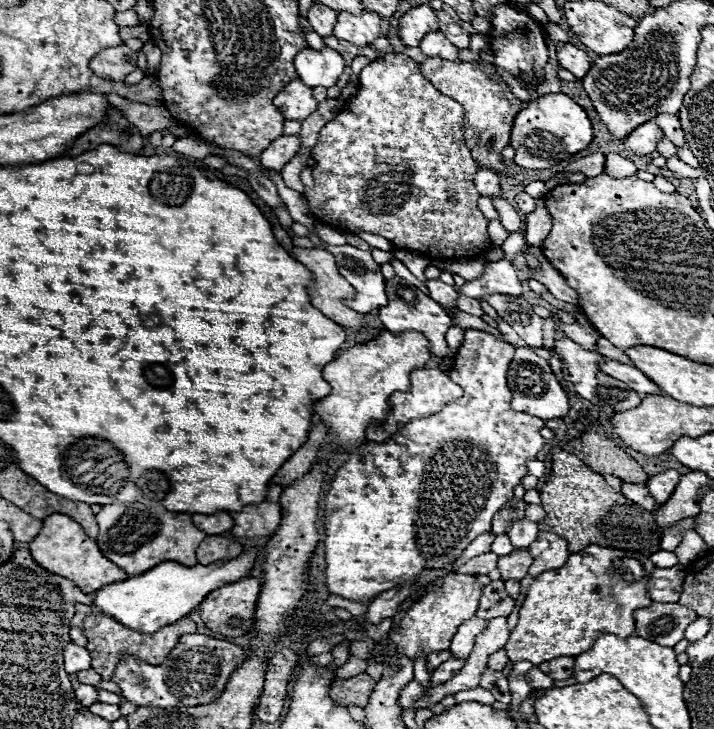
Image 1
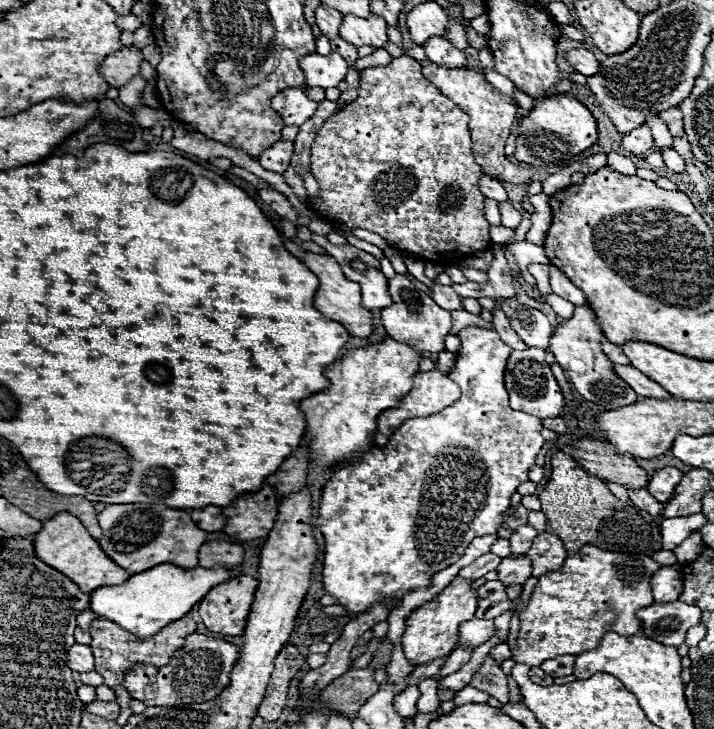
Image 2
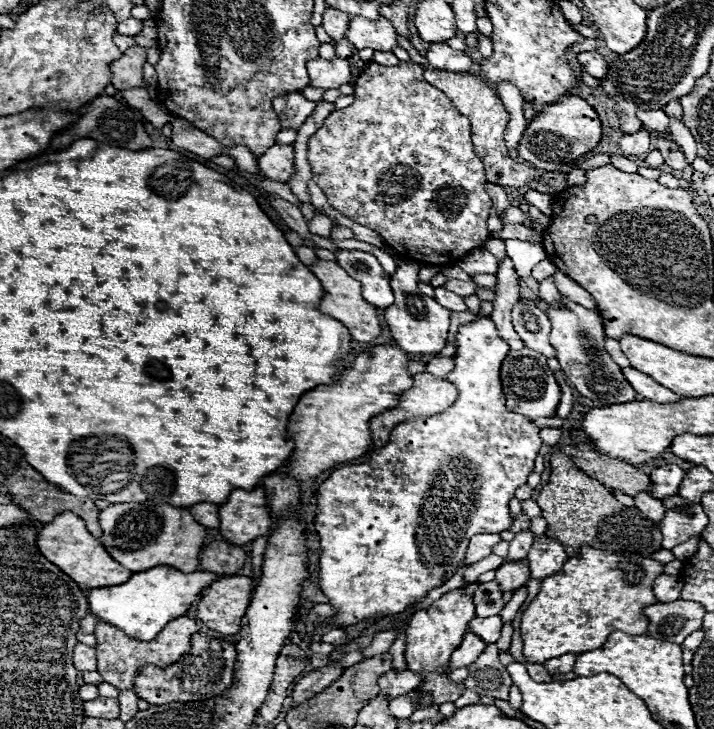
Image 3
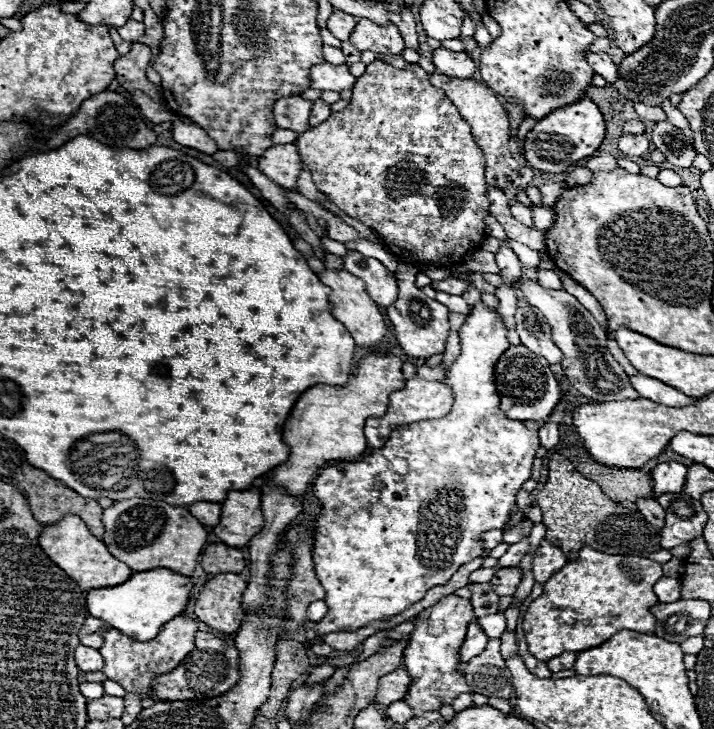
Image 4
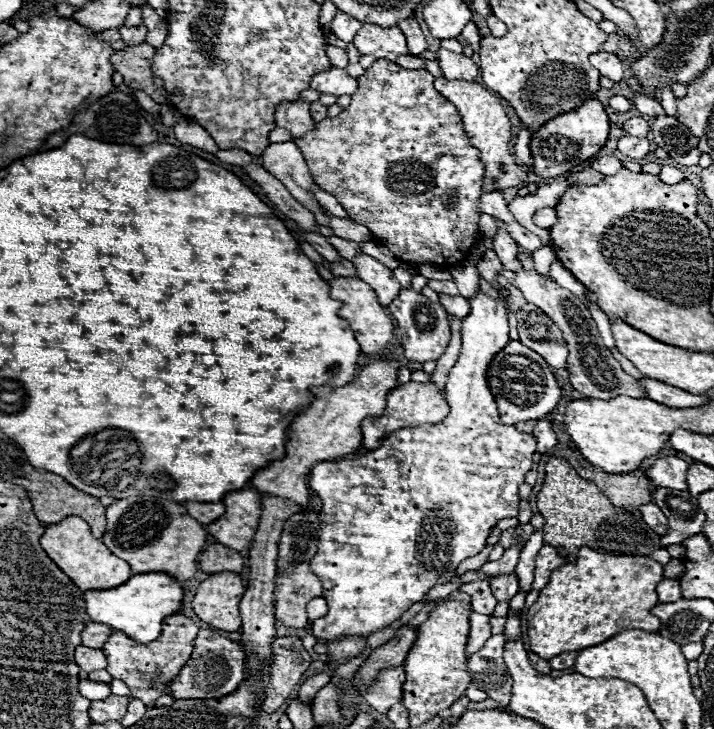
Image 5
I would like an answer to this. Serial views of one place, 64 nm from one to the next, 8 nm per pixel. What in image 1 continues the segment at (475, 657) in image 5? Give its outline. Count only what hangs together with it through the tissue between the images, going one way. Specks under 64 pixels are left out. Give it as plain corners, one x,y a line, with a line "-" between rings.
486,668
482,672
482,676
480,676
480,686
486,688
486,690
490,690
498,702
504,702
504,704
510,702
508,680
506,680
506,676
502,672
494,672
494,670

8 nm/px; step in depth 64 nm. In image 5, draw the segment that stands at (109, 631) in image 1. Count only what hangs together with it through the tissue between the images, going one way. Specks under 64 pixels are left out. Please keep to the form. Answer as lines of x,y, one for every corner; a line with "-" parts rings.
172,614
164,620
162,624
162,634
158,640
154,640
152,644
136,644
136,642
128,642
128,636
124,636
124,632
112,632
112,638
108,640
108,644
104,644
104,654
108,658
108,672
112,678
122,680
128,684
130,688
130,696
142,700
148,708
156,706
156,700
164,694
170,694
170,684
174,680
176,674
180,674
180,670
184,668
184,664
188,662
194,646
192,640
198,634
198,624
184,616
184,614

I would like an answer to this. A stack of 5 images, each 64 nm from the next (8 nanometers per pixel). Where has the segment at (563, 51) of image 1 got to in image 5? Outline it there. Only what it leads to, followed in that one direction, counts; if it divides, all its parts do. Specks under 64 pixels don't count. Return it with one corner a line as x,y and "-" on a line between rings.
598,52
598,54
590,56
590,62
594,64
594,68
600,70
602,76
606,76
614,82
620,82
624,78
624,64
620,62
620,58
616,54

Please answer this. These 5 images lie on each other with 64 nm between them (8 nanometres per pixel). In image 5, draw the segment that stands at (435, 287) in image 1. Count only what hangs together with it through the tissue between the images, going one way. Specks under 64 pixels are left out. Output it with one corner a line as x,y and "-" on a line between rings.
442,294
440,296
440,304
446,308
448,314
452,314
456,318
464,318
470,312
470,302
464,296
448,296
448,294

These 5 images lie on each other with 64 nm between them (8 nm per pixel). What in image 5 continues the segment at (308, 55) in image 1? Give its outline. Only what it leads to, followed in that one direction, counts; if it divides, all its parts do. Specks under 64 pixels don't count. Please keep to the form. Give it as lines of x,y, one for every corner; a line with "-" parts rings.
330,68
326,72
320,72
312,78
310,84
312,90
318,90
320,94
332,94
332,96
352,96
352,92
358,90
358,80
352,78
344,68

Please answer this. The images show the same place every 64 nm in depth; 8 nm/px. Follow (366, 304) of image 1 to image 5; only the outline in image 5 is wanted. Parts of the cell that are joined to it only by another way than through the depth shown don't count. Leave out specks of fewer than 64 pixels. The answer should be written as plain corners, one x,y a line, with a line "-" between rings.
356,256
352,260
352,264
356,266
360,280
364,280
366,284
372,286
372,290
376,292
378,302
382,306
388,306
398,296
400,284
394,278
390,268
386,268
384,264
380,264
378,260
374,260
370,256

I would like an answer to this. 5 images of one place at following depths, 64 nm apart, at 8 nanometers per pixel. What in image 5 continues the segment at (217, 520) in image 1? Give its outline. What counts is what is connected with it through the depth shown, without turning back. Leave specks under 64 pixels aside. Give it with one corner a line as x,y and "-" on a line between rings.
186,502
184,504
188,514
192,518
196,518
200,524
210,524
212,520
216,520
216,516
224,514
224,504
216,502
216,504
200,504
200,502

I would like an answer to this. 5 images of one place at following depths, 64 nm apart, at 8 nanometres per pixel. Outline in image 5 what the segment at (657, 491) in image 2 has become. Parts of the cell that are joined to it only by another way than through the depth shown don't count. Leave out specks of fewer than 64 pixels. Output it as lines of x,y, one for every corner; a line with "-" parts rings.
664,456
658,458
648,470
646,476
656,484
656,486
666,486
672,490
686,490
686,472
688,472
688,462
684,462
678,456

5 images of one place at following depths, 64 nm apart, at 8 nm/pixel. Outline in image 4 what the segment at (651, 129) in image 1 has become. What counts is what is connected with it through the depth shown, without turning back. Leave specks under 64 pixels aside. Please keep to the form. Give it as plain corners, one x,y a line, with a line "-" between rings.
624,134
620,136
618,140
618,146
620,146
620,152
624,152
626,156
644,156
648,152
648,138
644,134
638,134
638,136
632,136
632,134

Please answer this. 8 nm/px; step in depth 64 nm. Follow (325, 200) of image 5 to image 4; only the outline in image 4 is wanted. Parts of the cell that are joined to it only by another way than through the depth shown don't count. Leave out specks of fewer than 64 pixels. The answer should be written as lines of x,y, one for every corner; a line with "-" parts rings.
304,166
304,172
300,174
298,190
302,192
302,196
306,196
306,198
310,198
310,200
328,200
328,198
326,198
326,196
316,188
316,184
312,182
310,172
308,172
308,168
306,168
306,166

